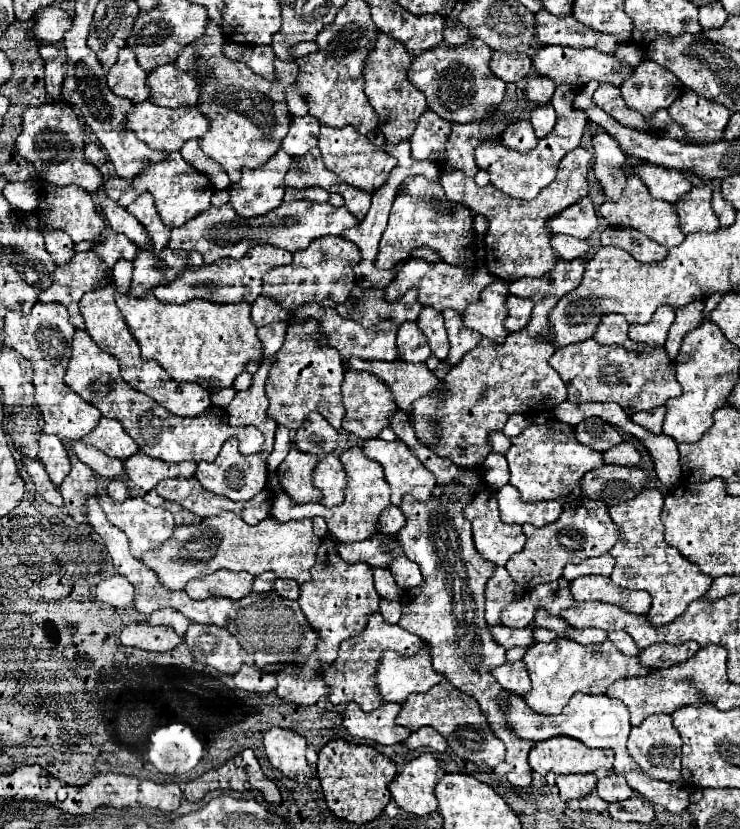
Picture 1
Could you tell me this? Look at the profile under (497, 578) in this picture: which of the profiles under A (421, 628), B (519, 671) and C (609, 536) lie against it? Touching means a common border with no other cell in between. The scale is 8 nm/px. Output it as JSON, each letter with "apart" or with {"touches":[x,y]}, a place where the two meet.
{"A":{"touches":[484,597]},"B":"apart","C":{"touches":[514,580]}}

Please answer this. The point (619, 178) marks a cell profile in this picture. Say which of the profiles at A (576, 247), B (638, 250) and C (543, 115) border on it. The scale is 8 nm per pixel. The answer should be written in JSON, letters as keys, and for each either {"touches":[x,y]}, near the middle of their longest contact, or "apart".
{"A":"apart","B":"apart","C":"apart"}

